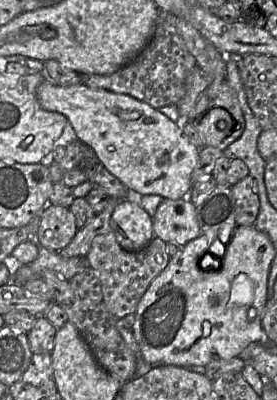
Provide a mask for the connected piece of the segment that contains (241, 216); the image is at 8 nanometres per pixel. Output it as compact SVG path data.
M248 175L231 186L236 201L236 225L254 225L260 208L256 180Z

